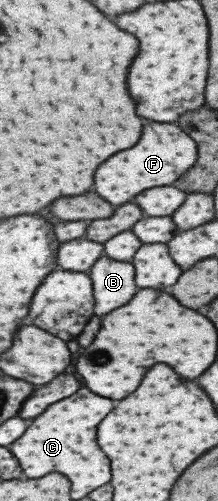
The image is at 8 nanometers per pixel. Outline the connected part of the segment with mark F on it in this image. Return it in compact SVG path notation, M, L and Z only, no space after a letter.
M146 123L140 139L132 147L100 163L94 175L94 191L114 207L124 205L152 186L172 186L179 175L194 165L196 156L194 140L180 131L176 123Z

